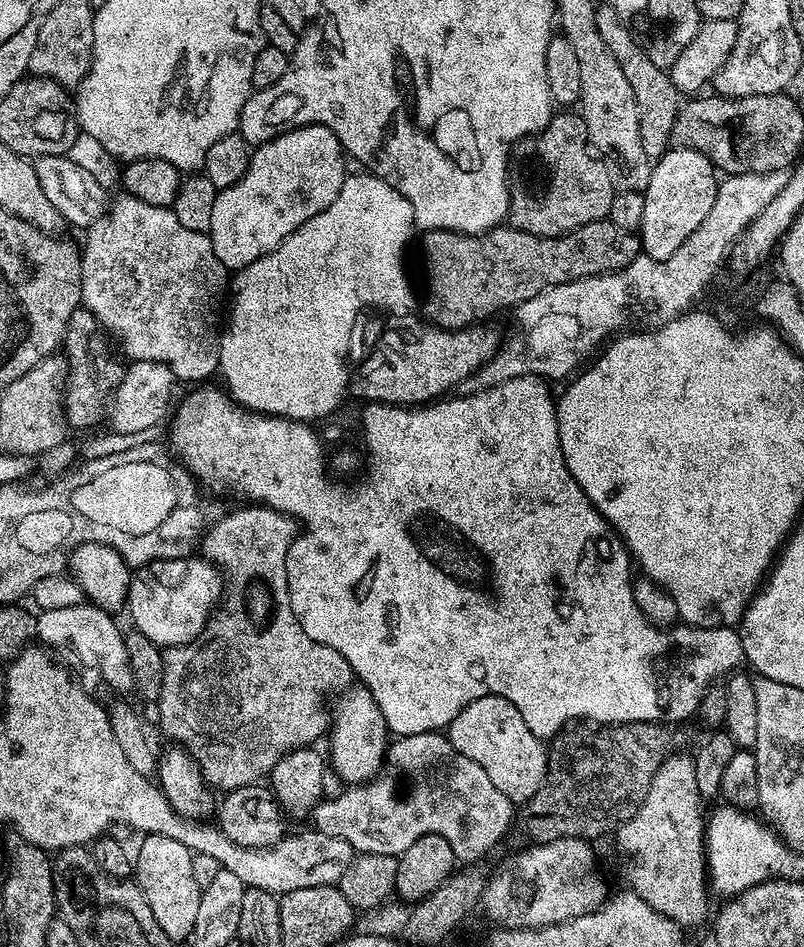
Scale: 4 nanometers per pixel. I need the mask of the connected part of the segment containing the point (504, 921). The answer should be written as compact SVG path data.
M562 838L554 842L546 842L545 844L532 844L531 846L524 846L517 856L508 856L496 869L493 870L492 876L487 877L484 886L484 895L482 897L482 912L489 916L492 920L497 920L499 927L504 930L531 930L534 928L545 928L546 926L554 926L555 924L564 924L567 920L573 920L579 916L585 916L588 912L595 912L597 908L601 907L609 899L610 891L608 892L608 884L602 877L596 873L596 856L592 853L593 845L587 840L579 840L578 838Z

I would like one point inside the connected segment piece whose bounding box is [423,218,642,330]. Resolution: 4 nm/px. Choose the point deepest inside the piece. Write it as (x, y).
(470, 278)

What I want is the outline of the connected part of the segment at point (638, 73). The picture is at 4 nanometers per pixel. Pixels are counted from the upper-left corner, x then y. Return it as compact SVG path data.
M607 2L596 9L596 25L598 34L602 34L602 42L606 42L606 50L614 54L614 62L622 66L622 74L626 74L626 82L630 82L630 90L634 90L634 102L638 106L638 126L642 134L642 150L646 150L648 159L655 162L668 151L672 144L674 118L678 118L682 103L682 94L674 86L671 75L665 69L654 66L650 62L643 43L632 37L625 21L615 13Z

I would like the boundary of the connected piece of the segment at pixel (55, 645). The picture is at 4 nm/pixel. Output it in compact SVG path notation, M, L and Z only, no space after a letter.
M91 602L83 603L64 604L61 608L48 608L44 613L39 613L36 616L36 635L39 643L56 652L61 648L72 648L72 652L76 652L76 656L80 656L80 660L88 660L88 664L100 664L100 668L104 668L104 676L108 676L108 680L112 680L111 691L113 693L118 694L126 691L127 688L131 689L133 687L132 671L130 670L130 662L124 645L125 633L120 632L119 626L112 621L115 619L103 608L98 608Z

